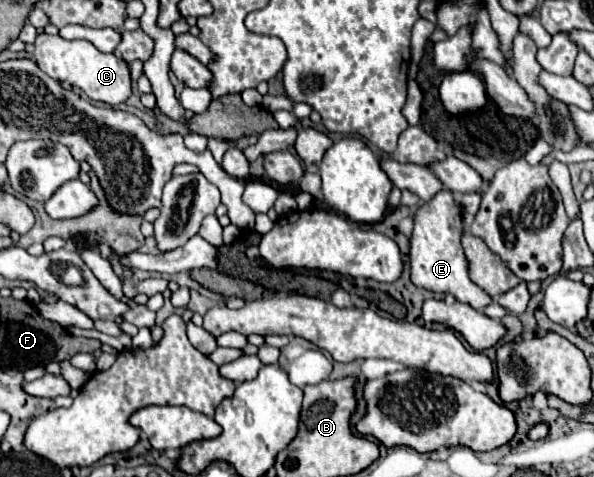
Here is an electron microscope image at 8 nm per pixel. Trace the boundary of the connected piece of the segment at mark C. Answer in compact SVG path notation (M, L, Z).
M38 34L34 46L36 46L34 62L54 80L78 86L92 100L106 102L110 106L122 104L130 98L132 80L130 80L128 62L124 58L118 58L114 54L102 54L96 50L94 44L86 40L64 40L60 36L50 36L50 34Z

